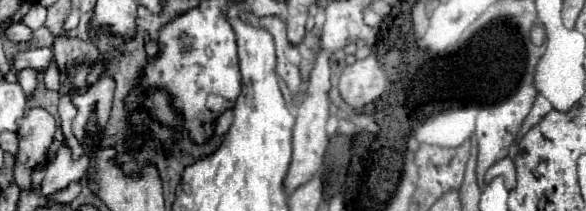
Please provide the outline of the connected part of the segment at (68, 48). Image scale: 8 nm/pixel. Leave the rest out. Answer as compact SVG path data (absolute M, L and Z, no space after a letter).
M56 36L56 40L54 40L54 58L56 58L60 70L64 70L70 60L76 60L76 62L82 62L82 64L90 64L98 56L100 56L98 48L86 44L80 38Z

